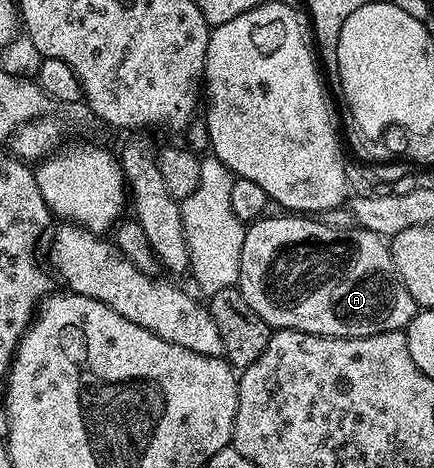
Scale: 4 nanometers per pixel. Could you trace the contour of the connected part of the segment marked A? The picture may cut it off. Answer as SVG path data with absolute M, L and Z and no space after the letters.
M264 215L258 221L250 222L246 226L247 234L245 243L241 247L241 267L239 268L238 289L241 295L245 295L245 303L265 319L265 323L270 325L272 330L276 329L296 329L302 333L312 333L318 337L368 337L378 333L393 333L406 330L409 319L417 312L417 306L413 295L399 280L395 273L395 264L391 258L391 251L388 242L384 238L370 233L368 229L350 227L351 229L334 229L331 225L322 225L322 220L312 219L307 215L281 215L285 217L271 217Z

